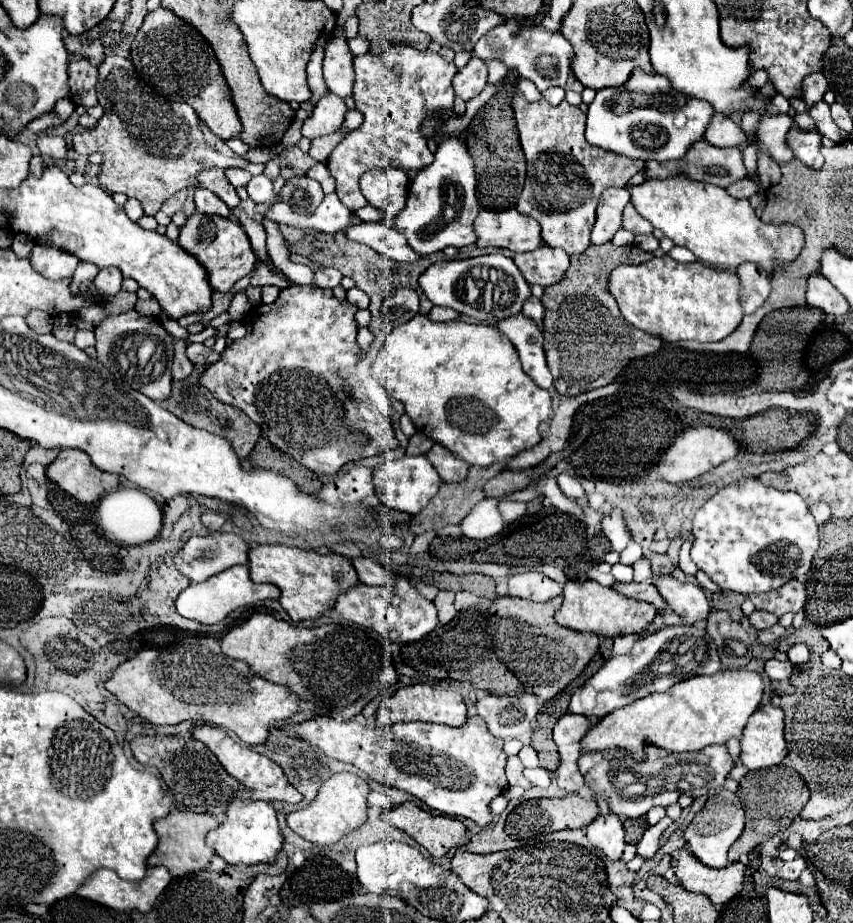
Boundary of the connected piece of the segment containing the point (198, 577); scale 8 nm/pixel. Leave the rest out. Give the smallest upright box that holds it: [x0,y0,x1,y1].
[176,533,248,583]

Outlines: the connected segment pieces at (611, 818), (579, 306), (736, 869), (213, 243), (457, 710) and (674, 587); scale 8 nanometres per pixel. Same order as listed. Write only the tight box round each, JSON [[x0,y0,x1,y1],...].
[[586,813,624,859],[544,243,662,397],[672,849,744,905],[178,213,258,293],[376,682,466,727],[656,573,710,625]]

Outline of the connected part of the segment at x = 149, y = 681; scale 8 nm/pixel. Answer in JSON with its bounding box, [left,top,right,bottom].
[106,635,300,745]

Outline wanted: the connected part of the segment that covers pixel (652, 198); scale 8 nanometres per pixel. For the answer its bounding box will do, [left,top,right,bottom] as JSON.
[630,173,804,273]

